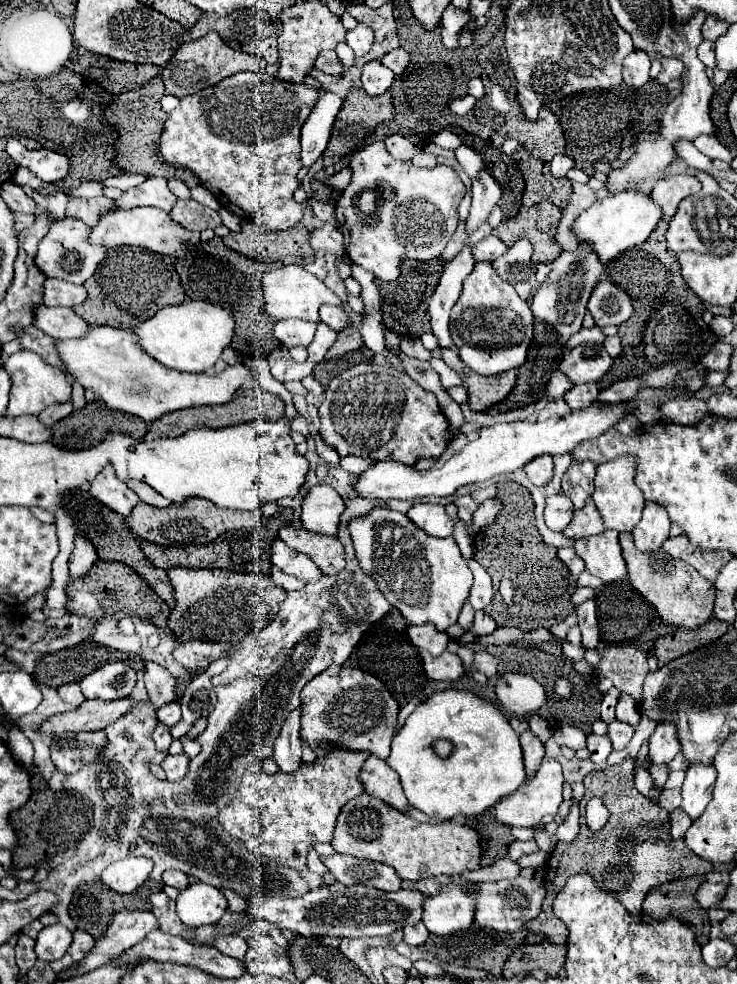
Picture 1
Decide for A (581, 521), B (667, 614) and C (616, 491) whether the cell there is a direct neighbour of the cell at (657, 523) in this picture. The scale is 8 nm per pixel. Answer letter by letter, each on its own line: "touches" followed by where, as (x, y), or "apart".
A: apart
B: touches (645, 552)
C: touches (640, 518)

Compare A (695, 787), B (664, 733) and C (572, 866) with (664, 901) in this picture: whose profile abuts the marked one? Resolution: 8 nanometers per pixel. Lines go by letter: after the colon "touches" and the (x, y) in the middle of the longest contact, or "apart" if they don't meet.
A: apart
B: apart
C: touches (667, 882)

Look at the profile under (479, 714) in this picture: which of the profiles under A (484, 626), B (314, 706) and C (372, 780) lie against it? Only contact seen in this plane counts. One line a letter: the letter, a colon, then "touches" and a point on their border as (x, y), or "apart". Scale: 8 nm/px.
A: apart
B: touches (391, 746)
C: touches (398, 781)

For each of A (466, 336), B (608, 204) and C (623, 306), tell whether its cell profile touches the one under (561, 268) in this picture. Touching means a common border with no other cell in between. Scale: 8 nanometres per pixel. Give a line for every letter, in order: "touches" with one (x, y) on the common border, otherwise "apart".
A: touches (531, 310)
B: touches (595, 256)
C: touches (591, 290)

